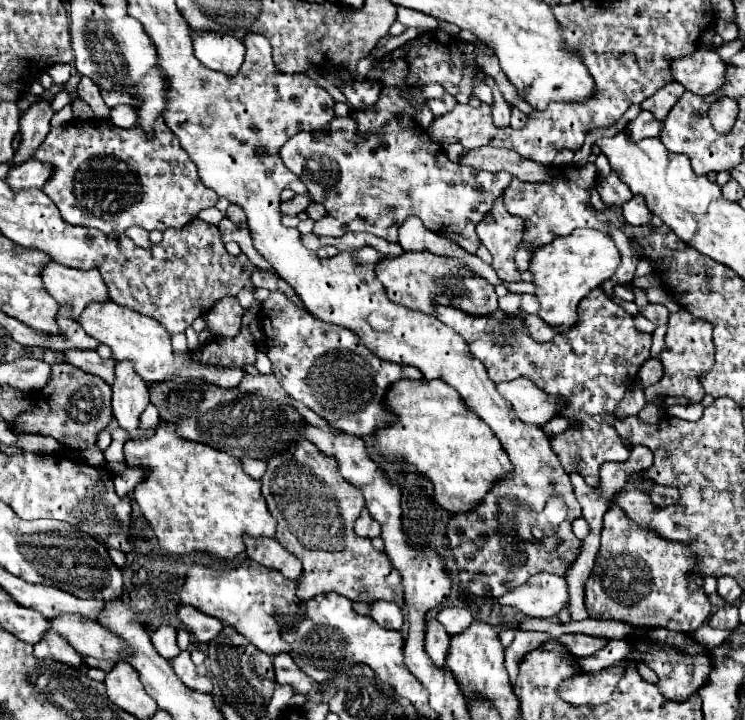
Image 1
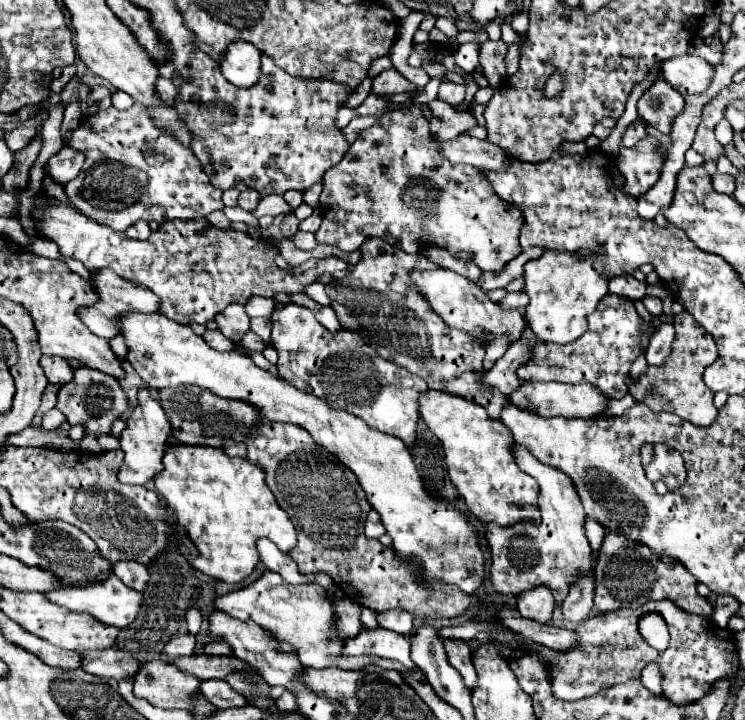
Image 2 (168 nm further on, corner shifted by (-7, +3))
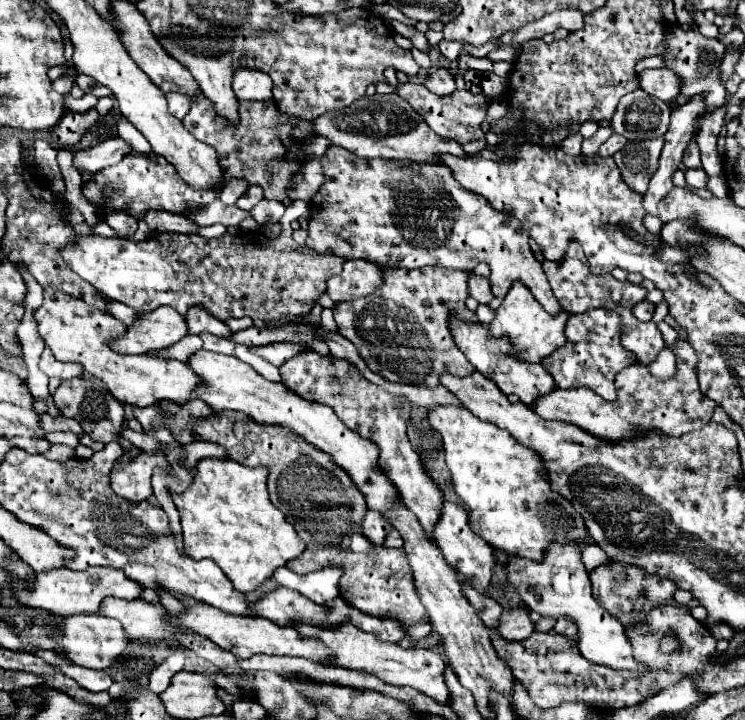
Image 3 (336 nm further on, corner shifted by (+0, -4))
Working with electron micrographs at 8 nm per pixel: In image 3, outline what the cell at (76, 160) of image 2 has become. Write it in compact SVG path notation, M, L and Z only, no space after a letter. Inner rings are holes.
M109 138L103 140L91 148L75 150L73 152L73 164L79 168L79 172L89 178L95 172L117 164L125 154L129 152L129 144L121 138Z

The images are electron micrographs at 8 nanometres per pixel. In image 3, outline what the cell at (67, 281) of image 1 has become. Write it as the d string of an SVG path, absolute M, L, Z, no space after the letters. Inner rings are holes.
M159 306L151 312L139 312L139 318L127 326L121 338L109 342L121 354L143 354L149 350L167 348L187 334L185 318L169 306Z

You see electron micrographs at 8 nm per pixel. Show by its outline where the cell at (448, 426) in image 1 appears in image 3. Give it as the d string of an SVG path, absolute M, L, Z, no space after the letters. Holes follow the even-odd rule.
M435 406L427 420L443 436L455 492L469 508L471 530L485 542L507 554L541 560L549 542L585 536L583 518L567 498L551 492L537 454L515 442L507 430L479 420L461 406Z

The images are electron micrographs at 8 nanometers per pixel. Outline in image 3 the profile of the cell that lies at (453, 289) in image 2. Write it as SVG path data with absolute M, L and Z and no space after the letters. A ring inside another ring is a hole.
M453 318L453 340L463 350L467 360L483 376L491 378L503 394L517 394L521 398L521 402L527 406L531 406L539 394L547 394L555 388L553 378L549 376L549 372L541 364L521 362L521 358L517 358L513 354L515 352L513 342L509 342L509 338L493 338L485 324L473 322L473 326L465 326L465 322L457 322L457 318Z

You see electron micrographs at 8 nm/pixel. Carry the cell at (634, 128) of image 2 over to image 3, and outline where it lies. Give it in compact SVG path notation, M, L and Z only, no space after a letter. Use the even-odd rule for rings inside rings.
M613 134L613 136L599 148L599 156L613 156L613 154L619 152L625 144L627 144L627 138L621 138L619 134Z

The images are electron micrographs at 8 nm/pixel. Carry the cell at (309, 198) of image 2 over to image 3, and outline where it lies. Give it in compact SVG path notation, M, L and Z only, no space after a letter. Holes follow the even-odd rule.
M313 158L313 162L309 160L307 166L303 168L303 174L299 174L299 180L293 180L295 186L291 186L291 200L305 200L309 202L317 190L323 186L325 178L323 178L323 166L321 166L321 158Z

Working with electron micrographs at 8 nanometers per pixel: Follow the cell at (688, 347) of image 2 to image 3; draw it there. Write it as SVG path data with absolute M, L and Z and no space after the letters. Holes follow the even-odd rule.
M677 338L675 344L667 344L667 346L677 354L677 374L673 378L667 378L665 382L653 378L647 366L635 362L617 374L615 402L603 400L601 396L593 394L593 390L589 388L571 388L571 390L557 388L545 396L539 396L531 408L535 410L535 414L539 414L545 420L569 422L611 442L633 436L637 428L639 430L653 428L665 436L681 436L691 430L701 430L711 420L715 402L711 398L705 398L705 394L701 394L699 390L697 354L691 342L683 338Z

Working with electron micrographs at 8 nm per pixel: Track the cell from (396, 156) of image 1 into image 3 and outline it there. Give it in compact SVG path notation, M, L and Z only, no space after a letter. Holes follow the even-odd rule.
M329 146L323 158L325 184L311 200L309 210L309 236L307 246L319 254L337 254L339 258L363 258L379 266L443 266L453 270L471 272L479 262L487 262L491 268L491 290L497 298L503 298L515 280L521 280L533 296L543 304L551 314L559 312L561 306L553 298L551 286L541 270L541 262L535 258L529 246L529 234L517 218L511 214L493 210L485 198L473 194L459 186L453 178L453 172L443 164L413 164L413 162L385 162L385 160L367 160L341 150L339 146Z

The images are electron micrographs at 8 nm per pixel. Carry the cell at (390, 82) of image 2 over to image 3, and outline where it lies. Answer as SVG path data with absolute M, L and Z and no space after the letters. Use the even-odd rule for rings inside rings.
M413 82L399 84L395 92L401 98L405 98L415 112L421 114L421 118L429 124L429 128L435 134L457 140L467 154L477 154L481 148L485 148L485 136L481 132L481 124L487 114L489 98L485 98L483 94L471 94L469 90L455 90L451 96L435 96L425 86L413 84Z

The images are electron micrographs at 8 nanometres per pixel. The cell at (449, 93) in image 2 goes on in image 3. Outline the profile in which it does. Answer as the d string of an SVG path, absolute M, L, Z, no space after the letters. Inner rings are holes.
M439 68L439 70L433 70L427 84L425 84L433 94L453 94L457 88L455 88L455 80L453 76L445 70L445 68Z

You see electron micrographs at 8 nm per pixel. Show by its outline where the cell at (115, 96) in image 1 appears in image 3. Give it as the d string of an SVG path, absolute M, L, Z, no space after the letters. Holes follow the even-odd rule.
M169 92L167 94L167 102L169 102L169 112L175 116L175 118L183 118L189 110L189 98L183 96L183 94L177 94L177 92Z

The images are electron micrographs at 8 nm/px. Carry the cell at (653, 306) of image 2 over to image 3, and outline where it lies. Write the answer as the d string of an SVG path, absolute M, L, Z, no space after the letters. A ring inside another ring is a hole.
M639 302L635 308L633 308L633 314L639 318L639 320L643 320L643 322L649 322L651 320L651 316L653 316L653 312L655 312L655 306L651 304L651 302Z

